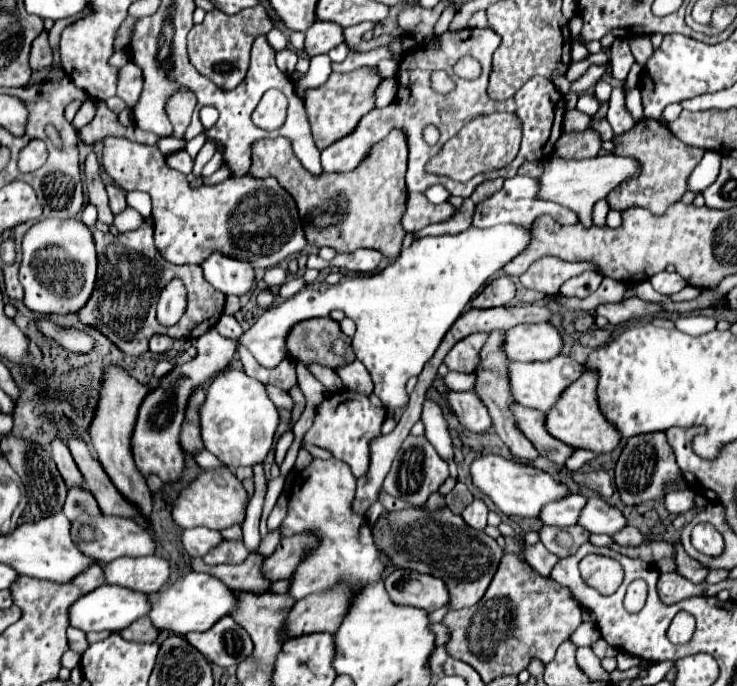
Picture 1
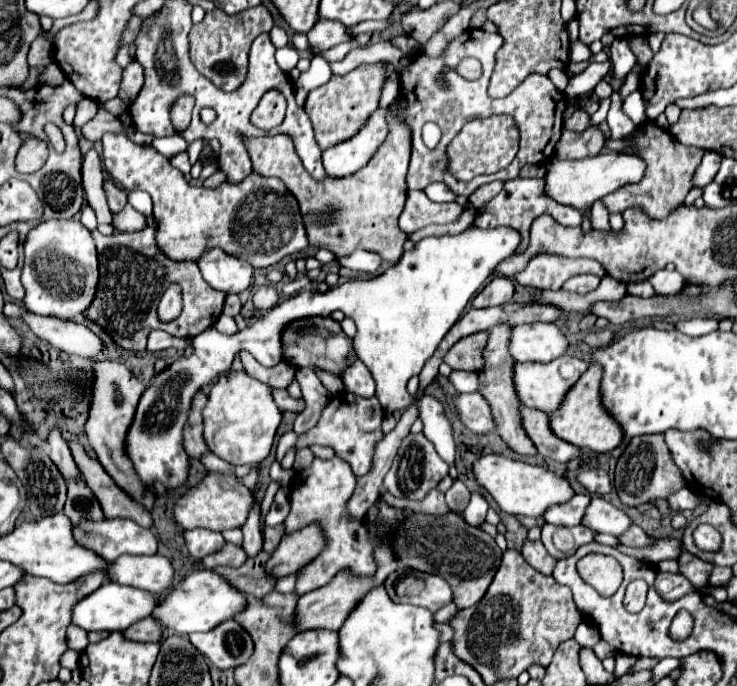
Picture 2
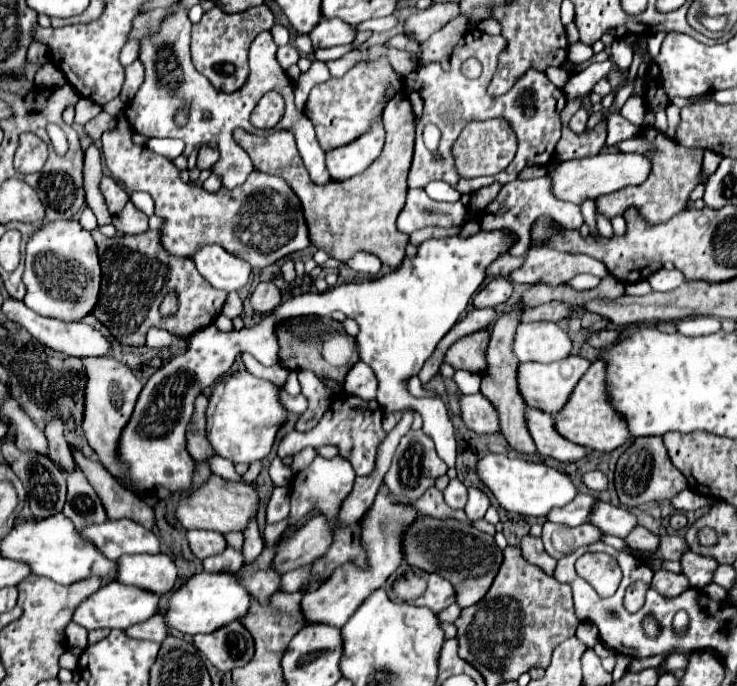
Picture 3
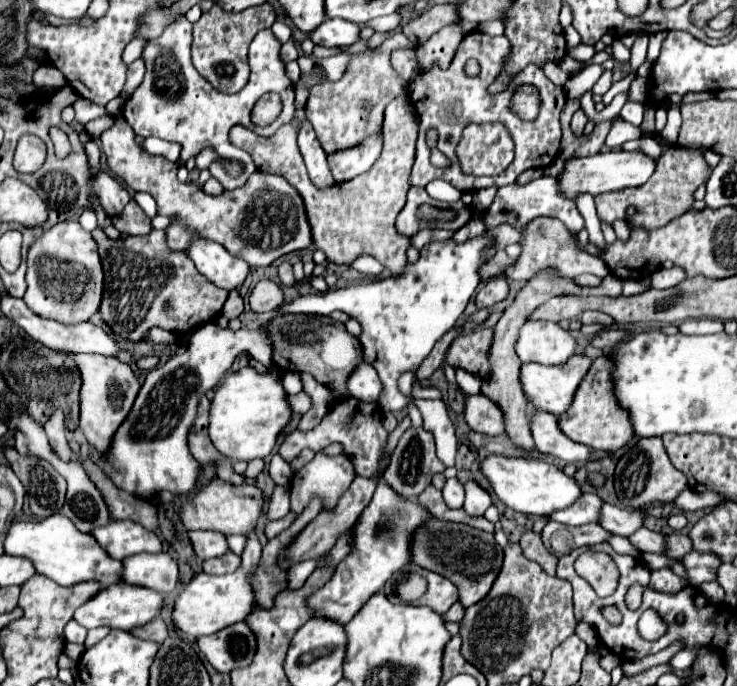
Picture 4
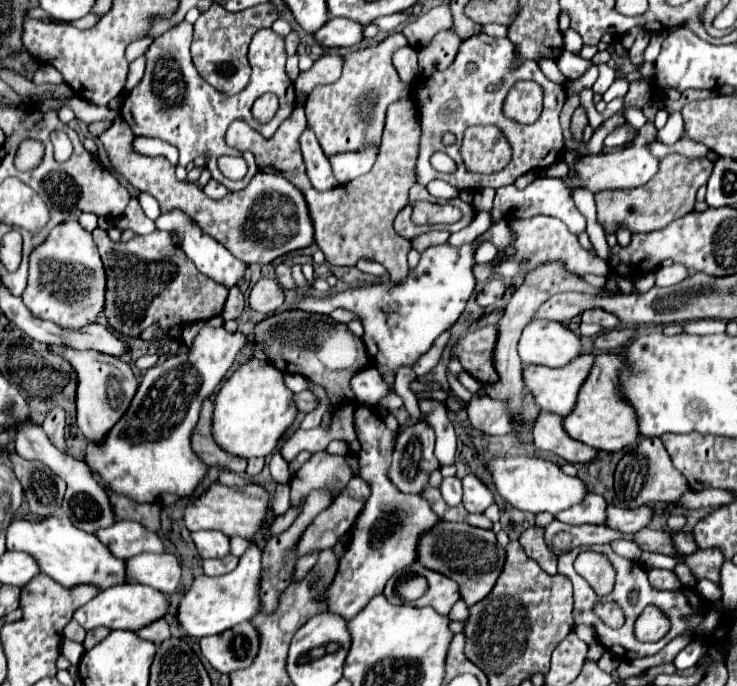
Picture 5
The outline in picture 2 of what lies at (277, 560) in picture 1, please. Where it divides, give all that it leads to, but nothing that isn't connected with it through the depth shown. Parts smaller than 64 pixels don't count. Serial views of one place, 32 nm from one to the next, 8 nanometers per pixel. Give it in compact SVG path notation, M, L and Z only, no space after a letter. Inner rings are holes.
M318 524L306 528L304 532L294 532L282 538L270 560L266 562L266 574L274 578L288 576L298 570L298 566L308 564L324 548L324 536Z

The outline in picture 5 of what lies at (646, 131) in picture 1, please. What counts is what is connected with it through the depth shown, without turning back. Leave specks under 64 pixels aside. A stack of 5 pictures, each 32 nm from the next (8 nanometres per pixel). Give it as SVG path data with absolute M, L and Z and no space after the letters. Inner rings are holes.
M668 154L660 160L654 180L632 190L610 190L596 194L596 208L600 224L614 232L614 228L624 226L632 232L652 232L664 228L666 224L682 218L694 210L696 190L704 186L710 178L712 164L704 158L686 158L682 154Z

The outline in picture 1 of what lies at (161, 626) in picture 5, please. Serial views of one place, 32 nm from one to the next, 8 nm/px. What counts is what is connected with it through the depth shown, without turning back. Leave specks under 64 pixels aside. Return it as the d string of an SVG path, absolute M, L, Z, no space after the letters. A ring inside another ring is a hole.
M142 616L142 618L134 620L128 628L120 630L118 634L128 642L154 642L158 636L158 630L150 624L148 616Z

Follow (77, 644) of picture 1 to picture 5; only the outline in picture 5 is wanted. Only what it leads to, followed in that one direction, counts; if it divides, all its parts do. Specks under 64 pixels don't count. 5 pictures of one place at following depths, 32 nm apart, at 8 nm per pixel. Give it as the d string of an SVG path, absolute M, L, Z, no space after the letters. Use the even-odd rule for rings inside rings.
M70 620L68 624L66 624L66 628L64 628L64 638L66 640L74 640L74 642L84 642L84 636L86 636L86 630L78 624L78 622L74 622L74 620Z

